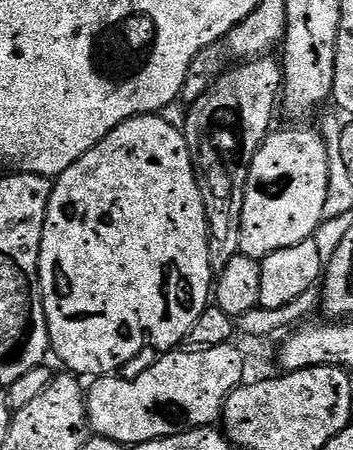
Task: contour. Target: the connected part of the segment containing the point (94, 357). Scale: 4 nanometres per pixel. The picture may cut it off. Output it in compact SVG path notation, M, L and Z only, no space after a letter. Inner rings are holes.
M141 115L123 121L121 125L114 127L114 131L107 133L94 148L86 151L86 155L82 155L69 169L55 178L52 187L40 244L40 298L44 304L51 352L68 368L65 370L81 378L99 379L119 374L123 365L130 364L143 351L144 344L160 349L156 351L175 350L179 346L176 344L191 334L192 328L210 305L214 274L210 267L208 250L208 216L196 182L196 169L192 166L192 152L183 132L162 118L160 115Z

